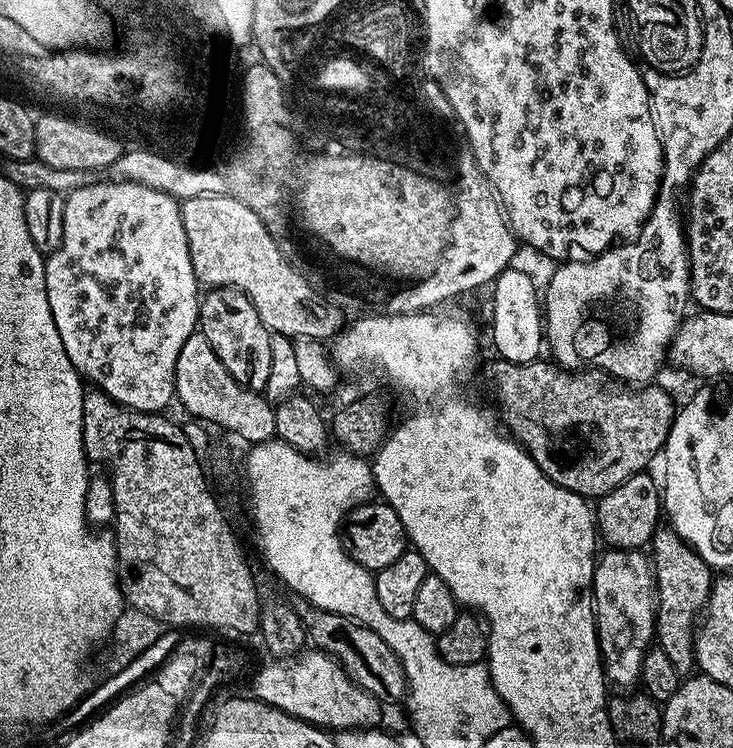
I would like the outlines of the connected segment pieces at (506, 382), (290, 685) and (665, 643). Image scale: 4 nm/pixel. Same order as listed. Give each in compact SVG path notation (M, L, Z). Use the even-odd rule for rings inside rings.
M541 358L530 362L529 364L515 364L514 362L506 362L505 360L493 359L493 364L488 368L488 376L492 379L492 392L496 395L496 404L500 407L499 419L504 419L503 427L507 429L513 440L517 444L521 444L528 451L530 458L534 458L537 466L549 476L558 486L562 486L566 490L576 492L585 498L599 498L605 496L610 490L614 490L622 482L626 482L626 478L630 478L634 474L645 471L649 466L648 463L652 459L657 459L658 453L663 449L668 435L672 429L672 421L676 419L678 404L672 401L672 396L664 388L659 388L659 383L653 382L647 386L614 386L614 381L607 372L597 370L597 372L567 372L564 368L559 368L556 364L547 364L547 359Z
M301 650L294 656L281 659L276 664L268 664L252 680L251 695L263 704L274 706L294 718L315 724L325 730L343 730L346 728L370 728L379 725L381 701L375 700L366 690L362 690L346 674L341 664L319 650Z
M670 526L657 527L650 541L652 570L656 574L656 639L655 643L666 650L666 658L674 665L674 670L684 678L696 668L696 630L702 613L708 607L712 593L714 570L679 536Z

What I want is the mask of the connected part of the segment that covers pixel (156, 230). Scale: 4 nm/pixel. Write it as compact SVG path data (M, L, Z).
M100 178L95 184L79 186L67 193L63 199L61 242L56 249L47 253L44 261L46 298L50 298L50 314L54 318L54 326L58 326L58 338L62 338L62 346L66 350L73 368L89 385L106 393L123 408L132 408L136 412L163 413L164 407L170 402L173 403L176 395L178 354L182 354L182 346L194 335L200 323L202 296L199 291L196 293L198 281L194 274L194 266L190 262L186 228L182 226L181 201L168 193L163 193L162 190L151 189L150 186L140 185L138 182L115 178L108 178L108 180Z

